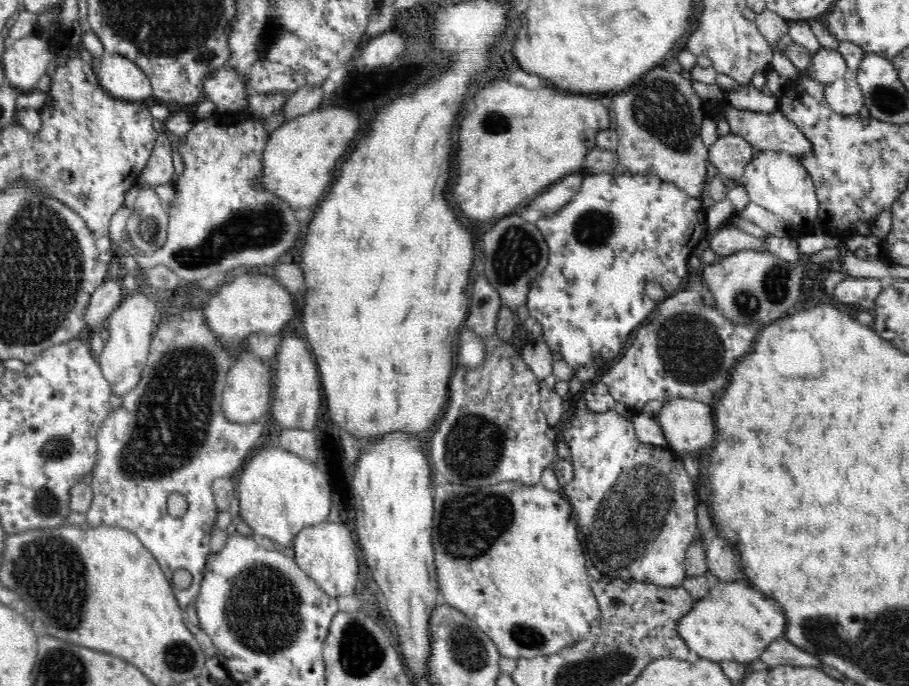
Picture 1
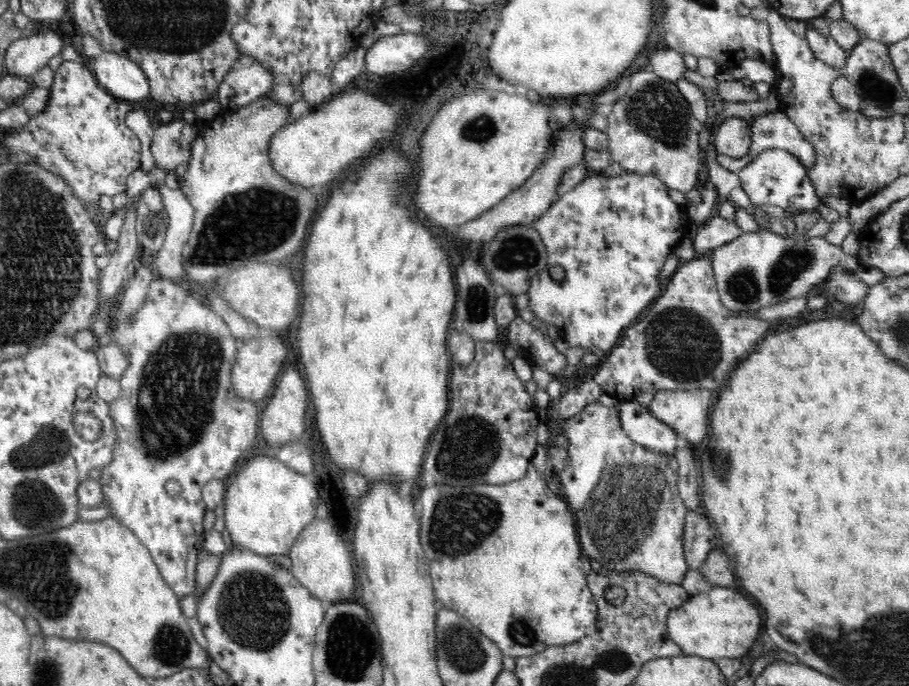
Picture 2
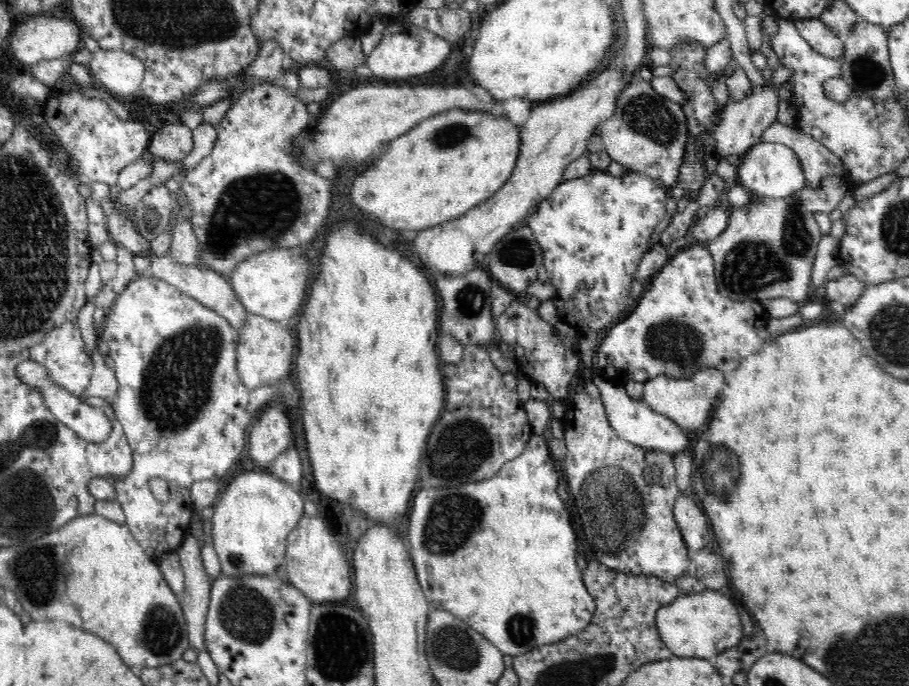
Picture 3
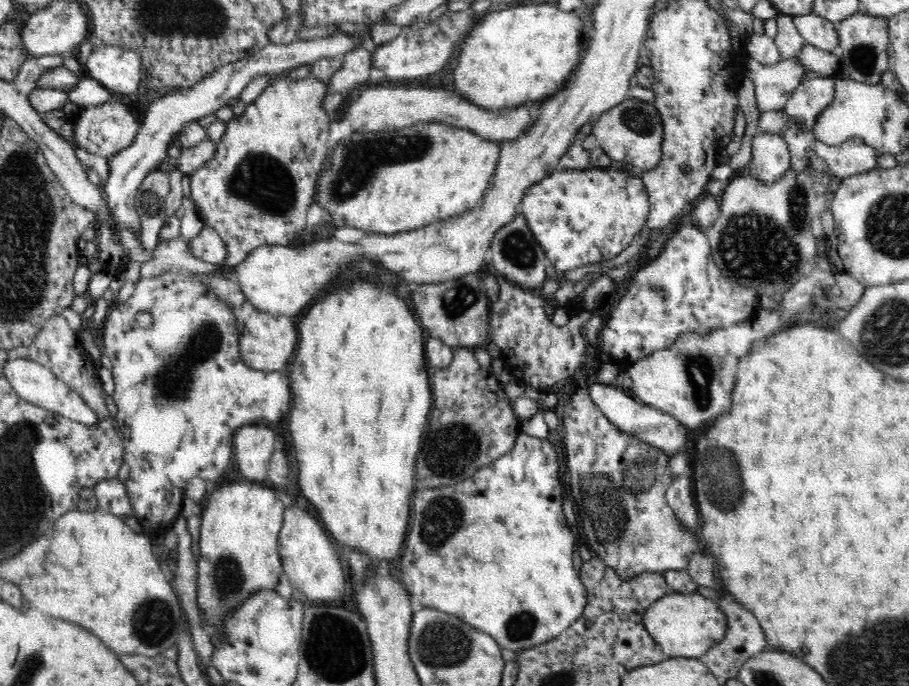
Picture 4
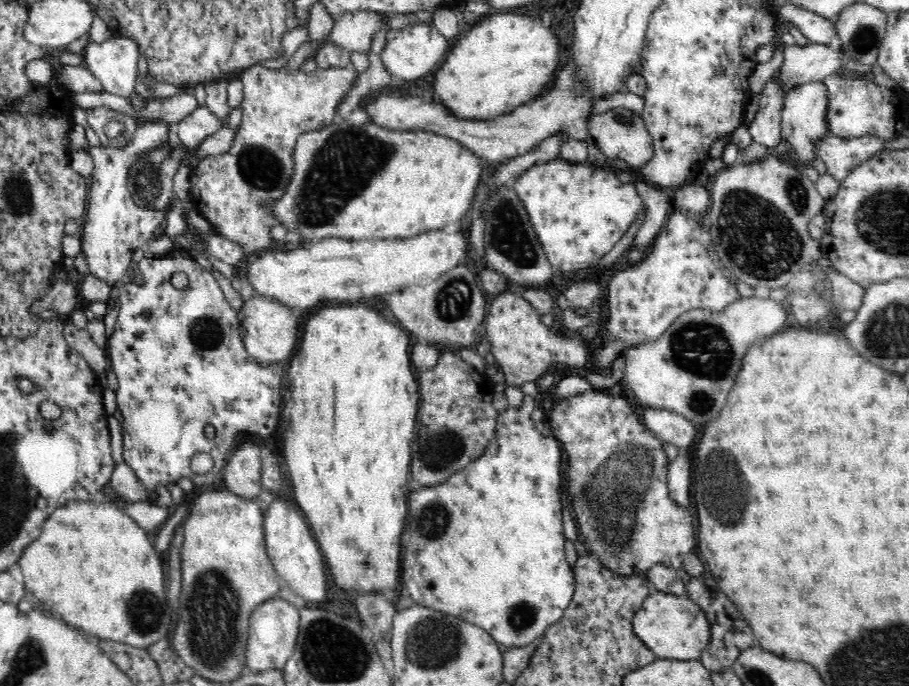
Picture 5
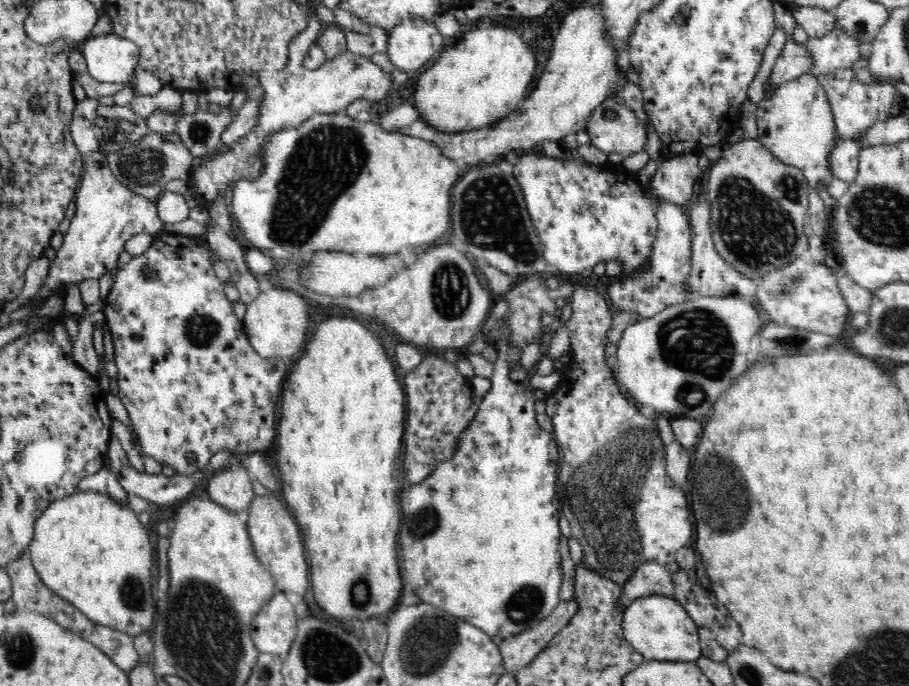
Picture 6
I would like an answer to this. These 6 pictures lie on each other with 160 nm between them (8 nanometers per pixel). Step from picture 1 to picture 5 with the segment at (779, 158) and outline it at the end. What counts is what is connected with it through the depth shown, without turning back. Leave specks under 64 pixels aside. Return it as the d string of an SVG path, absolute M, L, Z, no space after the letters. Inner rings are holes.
M772 76L771 80L765 84L759 100L759 109L753 121L748 124L753 142L761 144L766 149L777 147L783 139L780 114L785 92L778 77Z

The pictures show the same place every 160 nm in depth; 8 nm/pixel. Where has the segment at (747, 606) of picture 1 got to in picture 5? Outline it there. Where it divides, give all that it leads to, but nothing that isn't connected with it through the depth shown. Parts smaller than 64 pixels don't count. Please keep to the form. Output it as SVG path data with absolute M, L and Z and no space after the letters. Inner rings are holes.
M652 590L632 618L632 629L640 641L660 659L692 660L703 656L708 642L709 624L705 613L688 596Z

